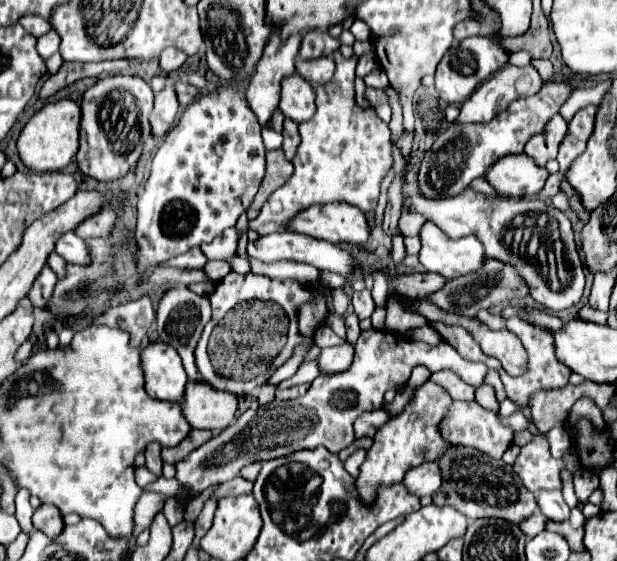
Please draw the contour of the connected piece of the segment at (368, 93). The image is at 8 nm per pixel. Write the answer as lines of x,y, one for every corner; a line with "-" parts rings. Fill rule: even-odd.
367,88
367,90
365,90
365,98
369,100
371,106
387,104
387,94
385,94
383,90
377,90
377,88

